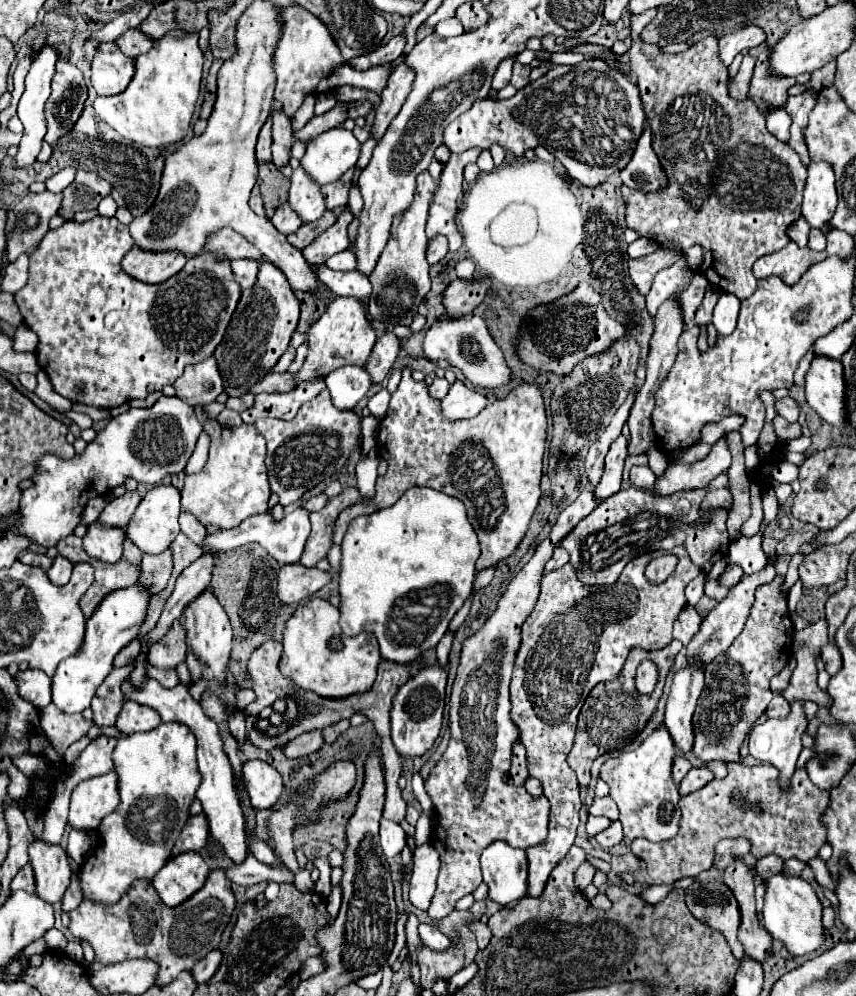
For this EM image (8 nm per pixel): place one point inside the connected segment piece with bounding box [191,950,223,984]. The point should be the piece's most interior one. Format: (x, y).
(206, 968)

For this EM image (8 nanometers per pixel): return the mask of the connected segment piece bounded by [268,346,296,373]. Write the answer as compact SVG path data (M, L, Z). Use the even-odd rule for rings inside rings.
M289 346L286 352L280 357L278 363L271 368L268 373L278 372L283 373L288 370L289 366L293 362L296 354L296 349Z

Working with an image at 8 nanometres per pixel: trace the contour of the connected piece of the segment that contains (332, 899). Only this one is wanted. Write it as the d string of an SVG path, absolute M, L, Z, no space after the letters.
M333 886L331 894L329 894L329 898L327 898L327 912L331 914L331 918L337 916L339 906L341 906L341 888L339 888L339 886Z

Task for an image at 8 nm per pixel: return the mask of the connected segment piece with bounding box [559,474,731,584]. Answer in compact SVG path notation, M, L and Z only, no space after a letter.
M717 476L707 488L697 488L689 492L677 492L671 496L651 496L635 486L621 488L615 496L601 500L597 508L583 518L559 548L565 548L571 556L571 566L577 570L577 578L585 584L615 584L621 570L639 554L653 550L671 550L675 546L685 546L691 560L701 570L711 570L715 560L729 554L729 532L727 532L727 508L713 508L703 512L701 502L709 490L729 488L729 476Z

